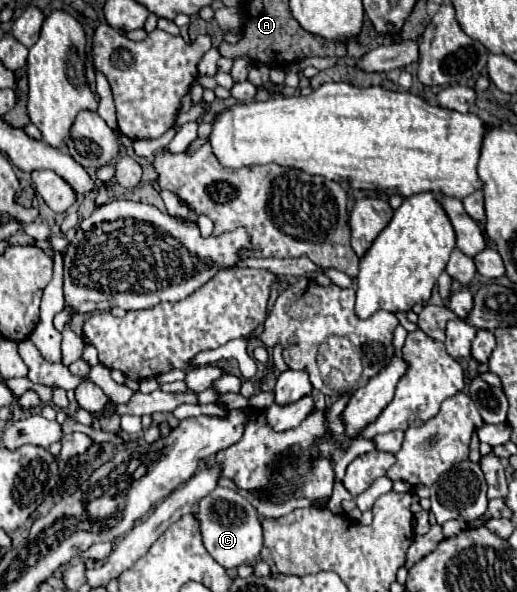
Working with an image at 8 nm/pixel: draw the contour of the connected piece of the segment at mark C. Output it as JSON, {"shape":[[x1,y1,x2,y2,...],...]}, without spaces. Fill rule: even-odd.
{"shape":[[217,486,213,490,213,494,207,494,205,498,201,498,201,502,197,504,195,518,201,526,203,544,205,544,207,552,223,568,233,568,243,562,257,562,259,560,259,552,263,546,261,520,259,520,257,510,251,506,251,502,245,496,241,496,237,490]]}

